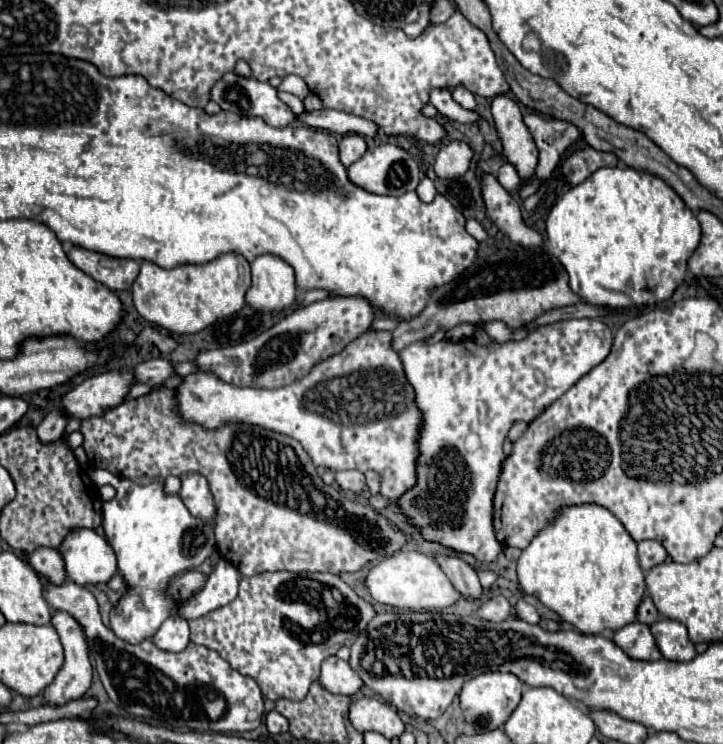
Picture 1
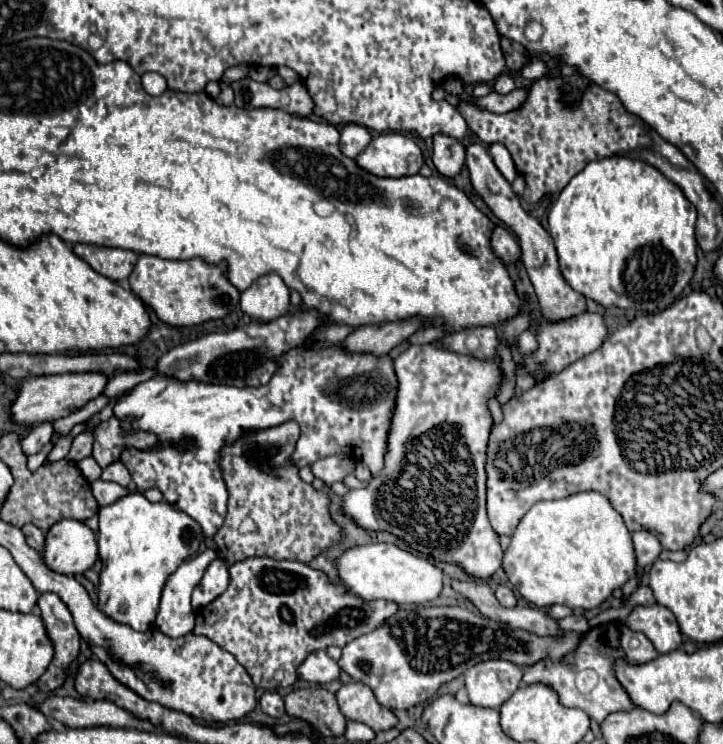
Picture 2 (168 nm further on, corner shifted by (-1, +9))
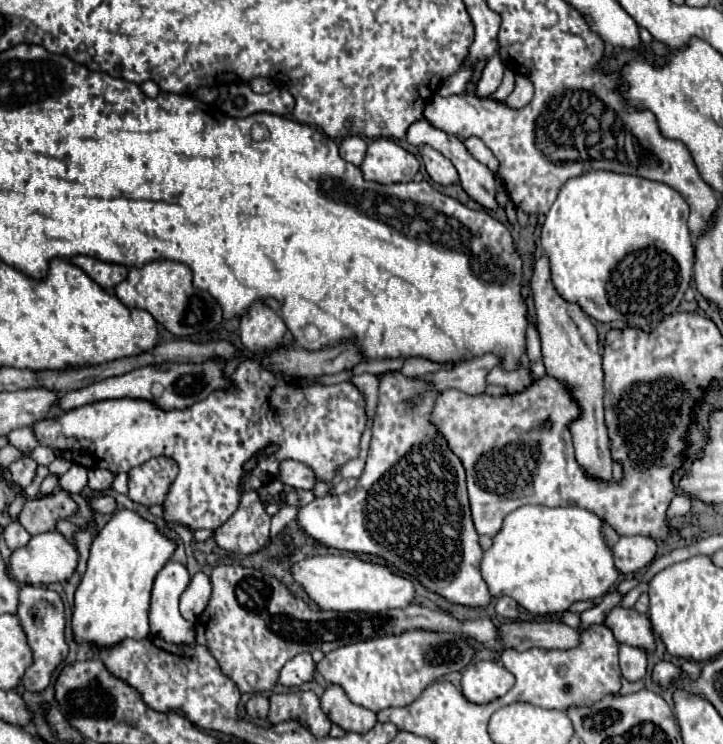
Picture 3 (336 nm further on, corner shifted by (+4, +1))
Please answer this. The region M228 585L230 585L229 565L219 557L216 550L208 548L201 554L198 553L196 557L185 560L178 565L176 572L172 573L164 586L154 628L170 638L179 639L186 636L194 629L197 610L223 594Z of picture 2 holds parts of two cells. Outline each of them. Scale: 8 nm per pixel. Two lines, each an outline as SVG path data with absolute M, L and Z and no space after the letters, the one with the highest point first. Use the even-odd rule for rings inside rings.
M208 548L204 550L201 554L197 554L196 557L185 560L182 564L178 565L176 572L172 573L164 590L162 592L162 599L160 602L160 607L158 609L155 629L162 632L165 636L170 636L170 638L179 639L182 636L186 636L192 632L195 626L195 615L197 610L192 608L191 605L191 594L204 577L206 573L206 568L208 565L219 557L216 550Z
M218 557L206 568L206 573L191 594L191 605L195 610L202 609L216 597L223 594L230 585L229 565Z

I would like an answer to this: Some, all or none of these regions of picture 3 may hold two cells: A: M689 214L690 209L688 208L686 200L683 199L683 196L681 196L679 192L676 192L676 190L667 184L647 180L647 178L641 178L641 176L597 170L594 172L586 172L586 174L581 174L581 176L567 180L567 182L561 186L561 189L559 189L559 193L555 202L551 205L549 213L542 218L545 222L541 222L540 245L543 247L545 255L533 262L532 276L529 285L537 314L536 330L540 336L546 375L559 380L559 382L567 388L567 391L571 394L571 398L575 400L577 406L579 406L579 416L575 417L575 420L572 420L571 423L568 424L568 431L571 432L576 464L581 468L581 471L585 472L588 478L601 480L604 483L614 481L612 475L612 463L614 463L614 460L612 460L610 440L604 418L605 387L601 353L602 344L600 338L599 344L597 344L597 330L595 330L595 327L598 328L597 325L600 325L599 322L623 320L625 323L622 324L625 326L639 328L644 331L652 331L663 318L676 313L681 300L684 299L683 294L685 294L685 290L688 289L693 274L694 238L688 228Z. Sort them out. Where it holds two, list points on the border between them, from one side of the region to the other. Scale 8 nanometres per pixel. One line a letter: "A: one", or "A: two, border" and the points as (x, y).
A: two, border (545, 254), (549, 263), (550, 280), (556, 291), (564, 299), (576, 303), (597, 324)

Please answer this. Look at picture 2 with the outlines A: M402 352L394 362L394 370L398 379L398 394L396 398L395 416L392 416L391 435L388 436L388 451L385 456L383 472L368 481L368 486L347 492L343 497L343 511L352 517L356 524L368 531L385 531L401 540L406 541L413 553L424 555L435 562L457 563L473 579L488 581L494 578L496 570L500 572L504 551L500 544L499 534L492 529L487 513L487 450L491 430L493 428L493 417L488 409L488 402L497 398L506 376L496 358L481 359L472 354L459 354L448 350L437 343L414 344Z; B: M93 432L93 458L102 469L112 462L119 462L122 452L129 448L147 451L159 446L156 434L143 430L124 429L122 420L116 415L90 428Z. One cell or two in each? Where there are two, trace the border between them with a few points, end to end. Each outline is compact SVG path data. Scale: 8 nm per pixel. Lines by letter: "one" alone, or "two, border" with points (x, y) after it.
A: one
B: one

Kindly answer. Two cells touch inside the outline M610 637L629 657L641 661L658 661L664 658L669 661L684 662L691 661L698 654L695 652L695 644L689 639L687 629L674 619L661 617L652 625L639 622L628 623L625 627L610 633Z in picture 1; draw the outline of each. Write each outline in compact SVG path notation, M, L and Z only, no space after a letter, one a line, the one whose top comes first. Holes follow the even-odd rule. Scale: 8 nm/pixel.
M659 618L649 627L653 638L655 639L656 647L659 649L662 658L669 661L691 661L697 656L698 653L695 652L695 644L689 639L689 634L687 629L679 621L674 619Z
M639 622L628 623L625 627L610 633L615 645L629 657L641 661L658 661L662 658L656 647L650 625Z

